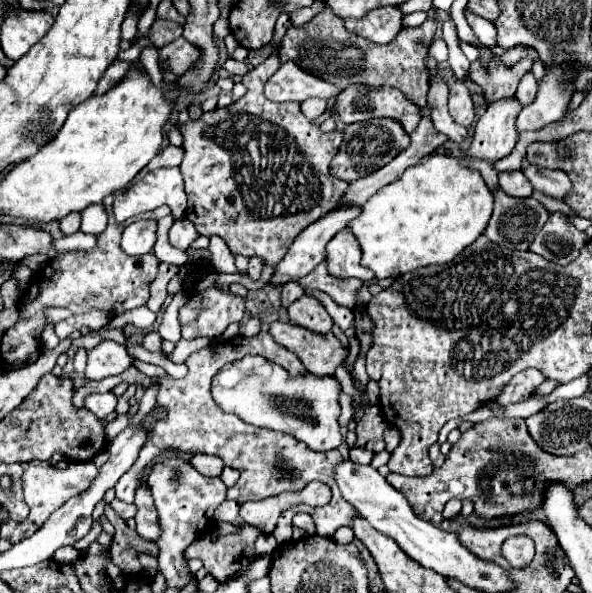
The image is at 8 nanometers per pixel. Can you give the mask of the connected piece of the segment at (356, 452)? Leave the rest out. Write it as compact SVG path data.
M351 448L349 458L351 458L353 462L357 462L357 464L369 464L371 458L373 458L373 452L369 452L369 450L365 450L365 448Z

